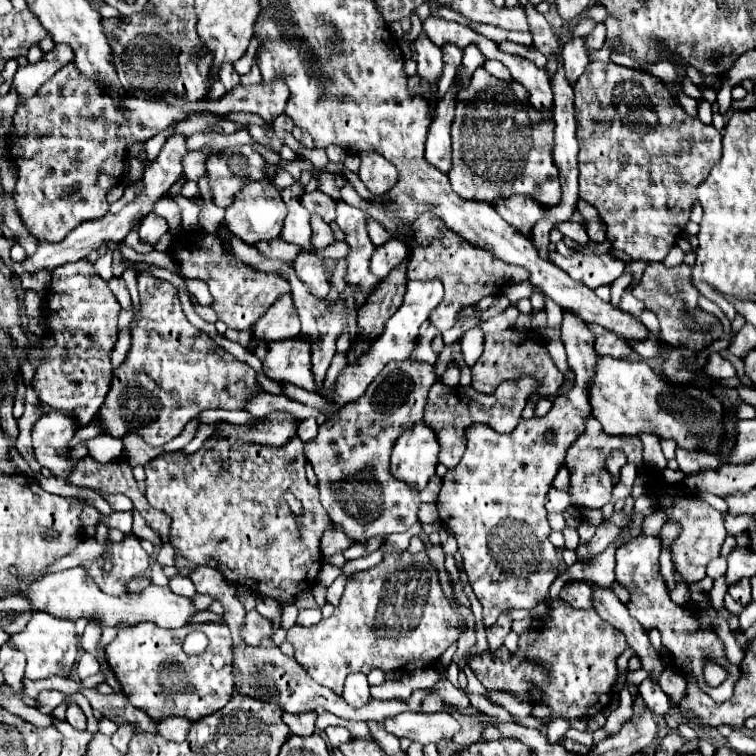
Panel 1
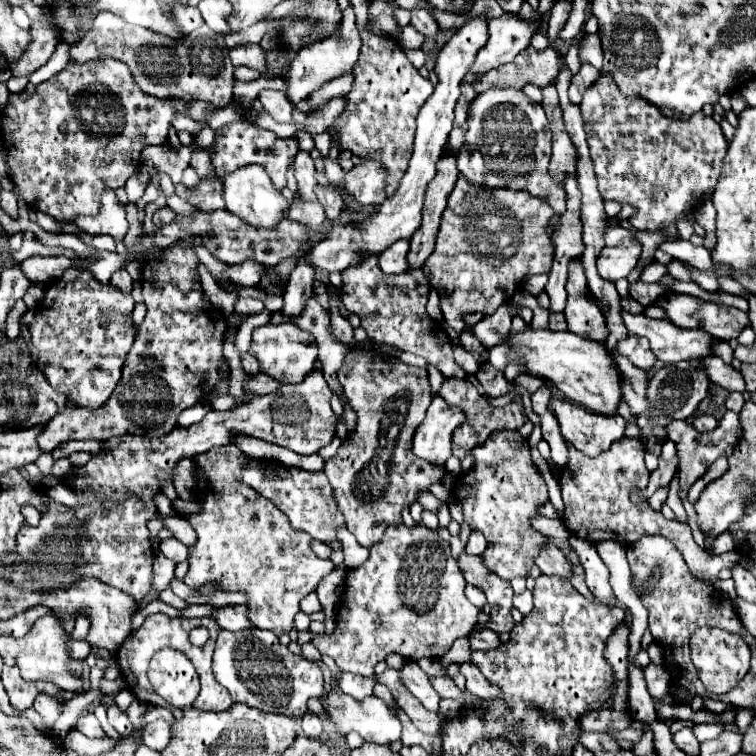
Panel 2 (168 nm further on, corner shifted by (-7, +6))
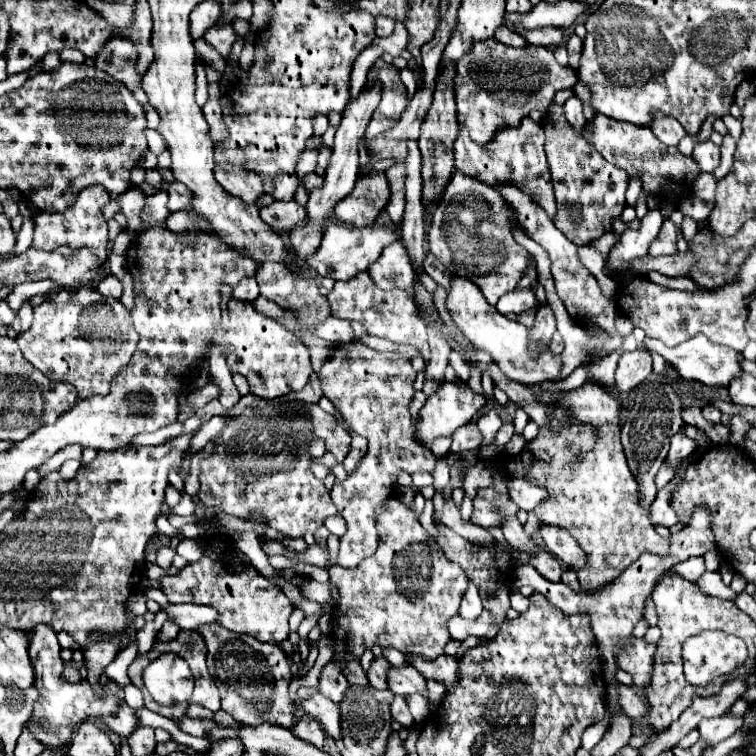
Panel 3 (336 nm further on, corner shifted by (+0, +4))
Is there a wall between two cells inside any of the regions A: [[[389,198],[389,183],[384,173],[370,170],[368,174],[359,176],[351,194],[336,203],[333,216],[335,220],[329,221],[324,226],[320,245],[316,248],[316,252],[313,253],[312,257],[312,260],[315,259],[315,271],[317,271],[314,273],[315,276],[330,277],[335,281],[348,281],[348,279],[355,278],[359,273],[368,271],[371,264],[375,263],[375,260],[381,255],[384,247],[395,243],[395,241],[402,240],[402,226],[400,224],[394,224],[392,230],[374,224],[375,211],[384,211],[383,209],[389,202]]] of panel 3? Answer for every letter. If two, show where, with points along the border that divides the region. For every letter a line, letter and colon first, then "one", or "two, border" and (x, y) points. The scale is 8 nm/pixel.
A: two, border (334, 220), (356, 227), (373, 224)

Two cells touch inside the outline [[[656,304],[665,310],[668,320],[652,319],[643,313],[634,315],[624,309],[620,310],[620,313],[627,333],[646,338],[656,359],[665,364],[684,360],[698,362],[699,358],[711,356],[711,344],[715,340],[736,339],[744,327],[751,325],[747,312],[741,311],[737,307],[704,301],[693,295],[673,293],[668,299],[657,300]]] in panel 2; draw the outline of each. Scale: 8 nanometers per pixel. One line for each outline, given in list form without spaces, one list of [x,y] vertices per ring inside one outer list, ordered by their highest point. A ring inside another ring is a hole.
[[[673,293],[668,299],[657,300],[656,304],[665,310],[668,320],[674,325],[682,329],[701,330],[710,334],[715,340],[729,341],[736,339],[744,327],[751,325],[747,312],[741,311],[737,307],[704,301],[698,297],[693,297],[693,295]]]
[[[624,309],[620,310],[620,313],[627,333],[646,338],[656,359],[663,361],[665,364],[678,363],[684,360],[698,362],[699,358],[706,358],[712,354],[711,344],[715,342],[715,338],[708,333],[702,332],[701,330],[682,329],[669,320],[652,319],[646,317],[643,313],[634,315],[634,313],[624,311]]]

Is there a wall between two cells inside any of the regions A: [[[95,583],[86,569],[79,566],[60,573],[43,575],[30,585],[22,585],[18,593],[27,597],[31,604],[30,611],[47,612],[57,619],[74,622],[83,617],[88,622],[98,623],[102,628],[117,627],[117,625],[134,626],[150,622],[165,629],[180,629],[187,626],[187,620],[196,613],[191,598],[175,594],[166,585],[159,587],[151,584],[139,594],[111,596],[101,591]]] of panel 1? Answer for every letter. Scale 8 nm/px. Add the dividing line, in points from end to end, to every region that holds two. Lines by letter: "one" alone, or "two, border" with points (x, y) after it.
A: one

